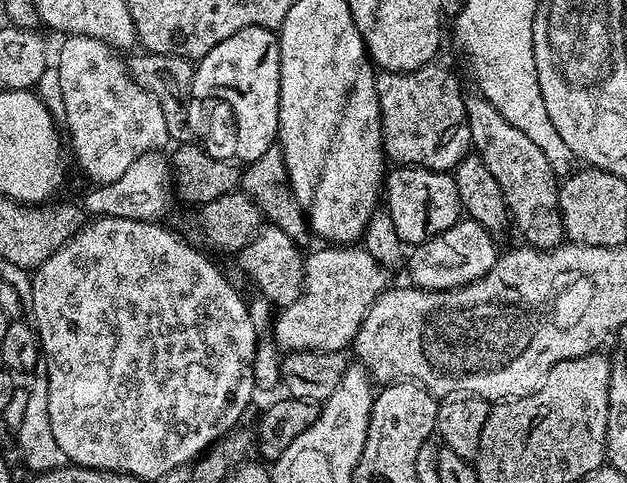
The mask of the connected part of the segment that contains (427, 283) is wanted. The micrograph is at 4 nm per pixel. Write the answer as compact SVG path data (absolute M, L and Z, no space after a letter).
M460 218L453 226L449 226L449 230L410 249L405 260L407 272L411 275L410 283L430 292L448 292L473 283L477 278L489 274L499 259L501 252L495 249L495 240L496 237L476 220Z

